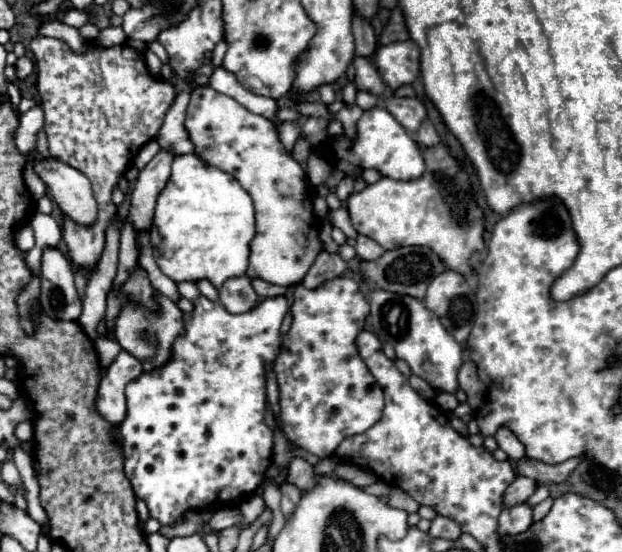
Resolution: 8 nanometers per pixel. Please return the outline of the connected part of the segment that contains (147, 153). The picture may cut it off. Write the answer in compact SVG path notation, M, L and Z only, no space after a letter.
M149 141L145 147L141 147L141 151L139 151L137 159L135 159L135 167L137 167L137 169L143 169L143 167L157 155L159 149L161 149L161 147L159 147L157 141Z

